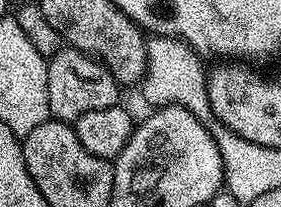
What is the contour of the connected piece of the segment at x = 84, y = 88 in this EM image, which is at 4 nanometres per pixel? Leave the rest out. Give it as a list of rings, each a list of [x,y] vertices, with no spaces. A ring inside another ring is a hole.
[[[64,48],[50,55],[47,64],[49,84],[49,108],[51,118],[68,124],[75,123],[85,112],[97,112],[97,108],[120,105],[121,87],[109,68],[98,58],[86,54],[84,50]]]

